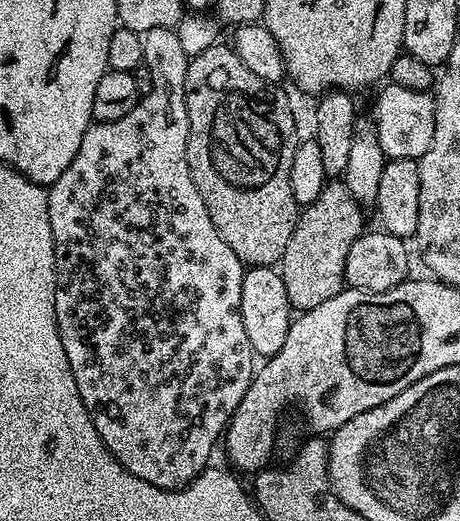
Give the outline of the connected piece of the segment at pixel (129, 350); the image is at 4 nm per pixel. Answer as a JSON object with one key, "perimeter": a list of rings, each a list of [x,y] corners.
{"perimeter":[[[160,27],[144,32],[145,62],[152,78],[149,93],[141,96],[141,100],[127,113],[127,117],[119,117],[119,121],[110,123],[94,122],[83,133],[83,141],[79,145],[79,153],[75,153],[75,161],[63,169],[63,177],[48,188],[49,216],[51,217],[51,233],[55,245],[55,261],[57,262],[57,288],[55,289],[55,317],[57,332],[63,341],[63,353],[67,353],[67,361],[71,361],[71,373],[75,377],[75,385],[79,385],[79,397],[83,397],[83,405],[107,449],[135,477],[155,485],[159,489],[178,491],[195,477],[199,477],[206,467],[210,466],[213,446],[222,442],[226,427],[237,412],[239,401],[243,401],[243,393],[251,385],[255,374],[255,356],[251,349],[251,341],[247,341],[247,329],[243,329],[241,316],[241,298],[243,297],[243,277],[247,270],[246,264],[235,257],[235,252],[223,237],[219,237],[219,229],[211,221],[207,213],[207,205],[203,205],[203,197],[199,197],[199,189],[195,189],[195,181],[191,177],[191,169],[187,161],[187,137],[189,122],[187,121],[187,101],[185,100],[185,78],[190,56],[183,53],[183,44],[179,42],[176,30],[171,27]]]}

